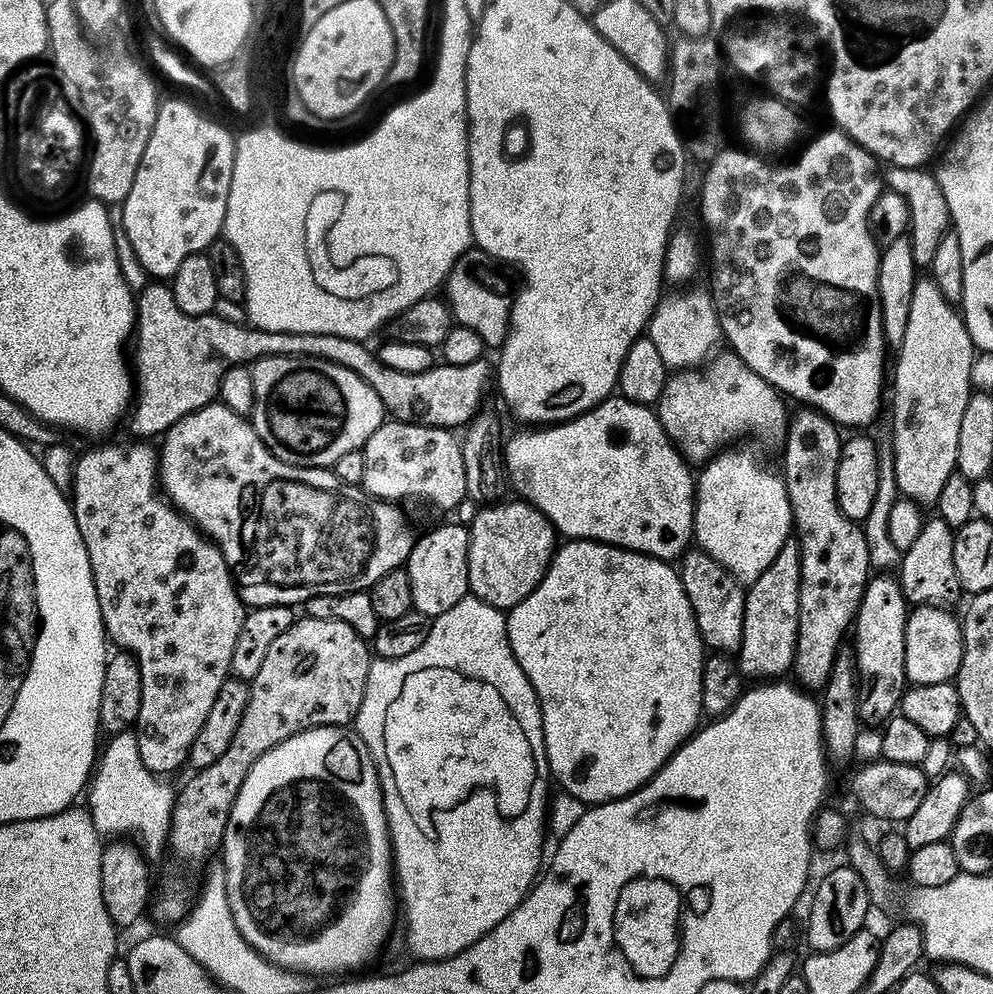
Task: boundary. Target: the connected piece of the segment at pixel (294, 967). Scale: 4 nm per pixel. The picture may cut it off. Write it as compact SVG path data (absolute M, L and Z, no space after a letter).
M351 727L308 728L297 736L286 738L286 742L274 746L274 750L262 754L262 758L258 758L258 762L250 766L250 774L246 774L246 782L242 782L242 790L238 790L238 798L230 810L230 818L224 831L223 852L224 890L228 893L228 905L234 922L242 938L246 938L251 948L265 956L271 964L301 974L348 972L351 968L362 967L367 960L372 960L379 954L380 947L392 928L392 908L394 912L392 840L388 836L388 819L376 763L372 761L370 750L362 737Z

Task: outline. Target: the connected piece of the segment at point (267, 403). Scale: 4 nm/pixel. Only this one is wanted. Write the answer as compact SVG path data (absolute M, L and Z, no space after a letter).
M271 356L255 361L251 365L251 370L254 378L254 406L250 417L252 429L258 434L258 438L262 438L264 445L275 456L282 458L282 462L290 462L307 468L331 468L334 462L338 462L338 458L342 458L342 454L350 454L350 450L363 449L364 443L370 438L370 434L374 434L374 430L378 430L378 426L385 423L386 413L378 394L374 394L374 390L370 390L370 386L366 386L366 382L362 382L362 378L358 378L358 374L354 374L354 370L346 370L346 366L338 366L334 362L326 362L322 358Z

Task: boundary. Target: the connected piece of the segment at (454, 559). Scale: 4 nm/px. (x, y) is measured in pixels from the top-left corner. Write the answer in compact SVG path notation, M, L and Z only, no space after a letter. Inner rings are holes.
M440 524L437 528L432 528L424 537L417 539L413 543L408 563L406 565L410 574L410 591L414 593L413 609L430 618L435 618L446 614L450 606L458 606L464 596L469 595L467 556L468 556L468 533L469 529L463 524Z

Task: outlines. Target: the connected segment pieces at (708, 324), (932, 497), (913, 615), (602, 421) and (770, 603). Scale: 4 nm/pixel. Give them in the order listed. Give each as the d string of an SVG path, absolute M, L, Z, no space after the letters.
M692 288L689 292L680 291L684 290L673 291L676 292L673 296L665 295L661 299L646 329L650 342L654 342L658 354L662 354L662 362L670 370L703 365L717 351L716 343L722 340L720 320L716 317L711 295L700 288Z
M931 278L917 279L914 286L914 298L910 298L910 319L906 322L906 338L902 338L902 342L898 346L900 352L896 356L896 373L890 376L890 396L892 392L892 436L890 443L893 454L894 478L897 479L897 490L899 495L905 500L913 500L915 504L921 506L935 505L936 499L942 491L942 486L946 485L948 479L956 472L956 459L958 458L958 429L962 423L962 410L966 410L966 402L968 397L974 391L972 385L972 352L974 353L974 345L972 342L972 334L966 325L964 325L963 315L954 309L953 301L948 300L942 294L942 290L938 290L938 286Z
M934 604L913 607L906 622L906 681L909 685L934 686L956 679L962 662L961 621L948 613L949 609Z
M613 394L600 404L595 404L588 412L575 416L573 420L564 420L560 424L549 424L537 427L535 430L524 430L517 436L507 437L502 448L502 463L506 469L507 479L521 492L519 494L537 508L548 519L556 532L564 538L577 540L600 540L604 544L613 544L619 548L628 548L632 552L641 552L647 556L657 556L660 560L669 562L683 557L689 551L694 540L692 523L696 517L696 489L694 487L694 472L689 461L680 455L671 438L666 434L659 415L649 405L630 402L622 395Z
M788 539L778 550L774 562L758 574L754 583L747 585L744 593L744 617L742 618L742 642L738 653L739 672L742 677L752 682L772 682L783 672L792 672L792 663L796 657L796 643L798 642L798 614L800 613L800 545L795 539Z

